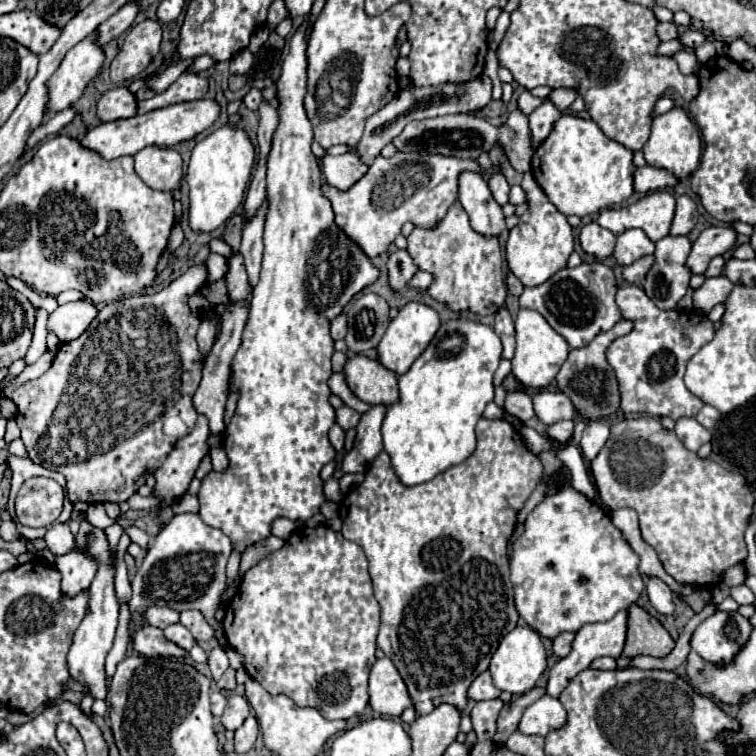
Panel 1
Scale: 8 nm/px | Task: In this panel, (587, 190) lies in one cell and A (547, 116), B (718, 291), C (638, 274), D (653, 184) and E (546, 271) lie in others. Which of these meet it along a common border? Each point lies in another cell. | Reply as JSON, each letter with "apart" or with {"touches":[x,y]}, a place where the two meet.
{"A":{"touches":[549,133]},"B":"apart","C":"apart","D":{"touches":[632,181]},"E":{"touches":[546,195]}}

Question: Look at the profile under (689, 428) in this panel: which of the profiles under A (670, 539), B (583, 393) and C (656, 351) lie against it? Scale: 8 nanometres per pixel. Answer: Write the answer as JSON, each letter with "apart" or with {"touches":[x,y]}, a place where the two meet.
{"A":{"touches":[683,443]},"B":"apart","C":{"touches":[684,416]}}

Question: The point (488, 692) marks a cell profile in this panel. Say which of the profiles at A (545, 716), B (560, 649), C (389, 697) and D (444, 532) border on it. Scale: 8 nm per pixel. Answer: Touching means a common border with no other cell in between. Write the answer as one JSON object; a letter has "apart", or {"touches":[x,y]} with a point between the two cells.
{"A":"apart","B":"apart","C":"apart","D":{"touches":[471,683]}}

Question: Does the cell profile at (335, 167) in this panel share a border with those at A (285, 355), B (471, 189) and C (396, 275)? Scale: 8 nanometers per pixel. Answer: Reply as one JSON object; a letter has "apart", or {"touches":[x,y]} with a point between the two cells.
{"A":{"touches":[321,172]},"B":"apart","C":"apart"}

